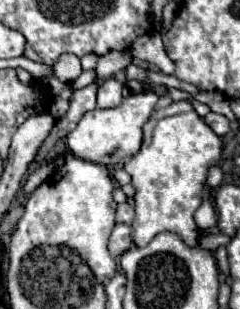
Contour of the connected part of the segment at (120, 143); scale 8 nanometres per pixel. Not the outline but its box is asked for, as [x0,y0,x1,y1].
[67,90,159,166]

